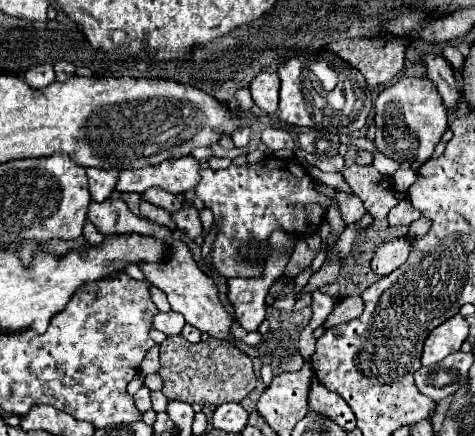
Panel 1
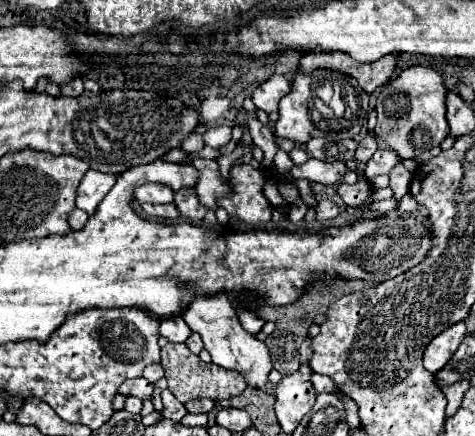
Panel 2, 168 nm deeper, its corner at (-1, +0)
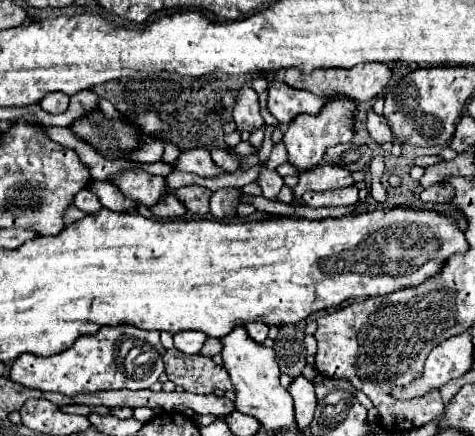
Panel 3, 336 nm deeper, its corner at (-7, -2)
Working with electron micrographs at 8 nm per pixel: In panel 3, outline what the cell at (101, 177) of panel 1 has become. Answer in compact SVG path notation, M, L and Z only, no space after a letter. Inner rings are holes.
M83 188L83 190L75 196L73 204L75 204L79 210L87 212L87 214L95 214L95 212L99 212L99 210L101 210L99 200L95 198L95 194L89 194L89 190L87 190L87 188Z

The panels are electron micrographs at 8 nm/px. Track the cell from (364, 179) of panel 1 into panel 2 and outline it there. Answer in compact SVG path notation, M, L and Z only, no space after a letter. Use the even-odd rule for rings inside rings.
M361 176L361 180L357 180L355 184L345 184L343 182L337 192L347 206L363 206L371 198L373 190L371 190L371 184L367 182L367 178Z

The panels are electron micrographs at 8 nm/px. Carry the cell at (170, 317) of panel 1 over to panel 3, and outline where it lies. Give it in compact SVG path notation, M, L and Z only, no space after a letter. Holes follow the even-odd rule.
M187 332L187 334L175 334L175 348L181 350L183 354L199 354L207 336L199 332Z

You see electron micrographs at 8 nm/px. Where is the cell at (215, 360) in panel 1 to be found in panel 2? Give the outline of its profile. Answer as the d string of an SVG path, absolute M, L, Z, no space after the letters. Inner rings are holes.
M169 342L165 348L161 348L161 366L165 370L169 390L183 404L189 400L197 400L197 398L211 398L215 402L221 402L221 400L229 400L233 396L239 396L247 388L245 376L241 376L241 372L221 368L217 364L205 364L199 360L197 354L189 352L189 348L185 344Z

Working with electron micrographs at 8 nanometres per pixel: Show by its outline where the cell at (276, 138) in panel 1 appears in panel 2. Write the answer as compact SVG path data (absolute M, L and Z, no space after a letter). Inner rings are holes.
M241 110L239 116L237 116L237 124L241 124L241 122L247 122L247 124L249 124L249 132L251 132L253 144L257 144L257 146L263 150L263 154L265 154L265 156L263 156L263 166L269 168L269 166L273 164L273 156L275 156L277 150L279 150L279 146L277 146L277 142L275 142L273 130L267 128L267 126L263 126L263 124L257 120L257 116L249 116L249 114L245 114L243 110Z

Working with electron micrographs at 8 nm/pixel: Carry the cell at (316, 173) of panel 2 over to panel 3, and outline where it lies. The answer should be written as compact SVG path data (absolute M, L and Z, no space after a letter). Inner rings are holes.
M317 166L315 170L309 170L307 174L299 174L299 184L293 188L293 196L301 198L303 192L315 190L315 192L327 192L337 190L345 186L353 186L355 180L351 172L335 166Z

